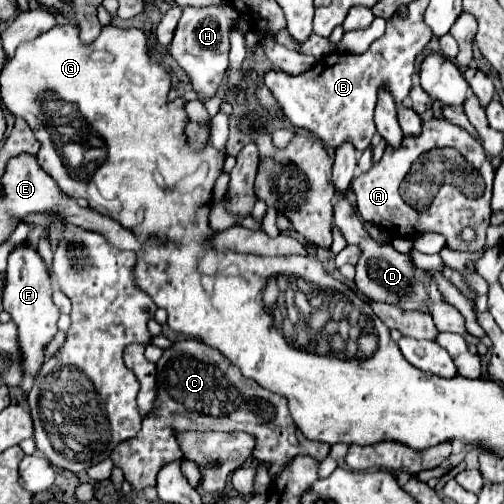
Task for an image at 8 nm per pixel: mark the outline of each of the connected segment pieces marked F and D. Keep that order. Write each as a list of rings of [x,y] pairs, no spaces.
[[[32,244],[20,246],[8,256],[4,310],[10,314],[12,322],[18,326],[18,350],[22,356],[22,374],[36,376],[46,360],[44,350],[58,330],[56,322],[58,322],[60,310],[52,302],[52,286],[50,286],[48,268]]]
[[[336,196],[334,202],[336,202],[336,206],[334,206],[334,224],[340,228],[346,242],[356,244],[362,252],[362,256],[356,264],[356,278],[354,278],[356,288],[364,296],[368,296],[370,300],[398,304],[400,308],[406,308],[406,310],[430,310],[440,332],[458,332],[470,342],[470,336],[464,330],[464,316],[444,300],[444,296],[440,294],[440,290],[436,288],[432,278],[424,270],[418,270],[410,262],[408,254],[400,254],[398,250],[394,250],[392,244],[374,242],[374,238],[370,238],[368,232],[364,230],[364,224],[362,224],[360,216],[356,214],[356,210],[352,208],[352,204],[348,202],[346,196]]]

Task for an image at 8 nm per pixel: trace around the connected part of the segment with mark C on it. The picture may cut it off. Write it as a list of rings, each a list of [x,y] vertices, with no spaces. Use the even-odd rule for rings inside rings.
[[[188,338],[178,340],[164,350],[160,362],[156,362],[158,372],[158,400],[154,400],[154,412],[142,418],[142,430],[118,444],[110,454],[114,466],[124,472],[124,478],[132,484],[134,490],[144,490],[156,486],[158,470],[174,460],[182,460],[182,450],[178,446],[176,434],[186,430],[218,430],[218,432],[248,432],[256,436],[258,446],[254,458],[266,462],[270,476],[276,478],[284,466],[298,454],[314,456],[324,460],[330,446],[326,442],[312,442],[298,432],[294,424],[286,398],[262,388],[258,382],[242,376],[222,352],[208,348],[200,340]]]

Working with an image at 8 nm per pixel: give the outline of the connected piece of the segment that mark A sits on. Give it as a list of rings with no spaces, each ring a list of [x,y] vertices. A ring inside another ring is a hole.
[[[432,118],[432,120],[424,120],[420,136],[404,138],[402,146],[396,150],[388,146],[380,162],[372,164],[372,168],[368,172],[364,172],[352,180],[350,188],[356,194],[358,214],[362,216],[362,220],[378,224],[380,228],[396,232],[404,238],[410,238],[416,232],[438,232],[446,238],[446,246],[450,250],[464,250],[464,252],[482,250],[486,244],[486,230],[490,226],[490,216],[492,216],[490,198],[492,198],[495,168],[490,164],[488,156],[484,154],[482,144],[474,136],[470,136],[470,140],[466,140],[466,136],[468,136],[468,132],[464,128],[454,126],[444,118],[442,120]],[[436,148],[454,148],[456,152],[462,154],[462,158],[468,162],[468,166],[474,172],[468,172],[468,176],[466,176],[468,180],[464,180],[464,190],[462,190],[462,186],[458,188],[458,184],[442,184],[438,194],[430,202],[430,206],[426,210],[418,212],[416,208],[410,208],[402,200],[400,184],[406,178],[408,170],[412,168],[414,160],[418,160],[420,154],[426,154]],[[464,228],[472,228],[476,232],[476,238],[472,242],[460,240],[460,232]]]

